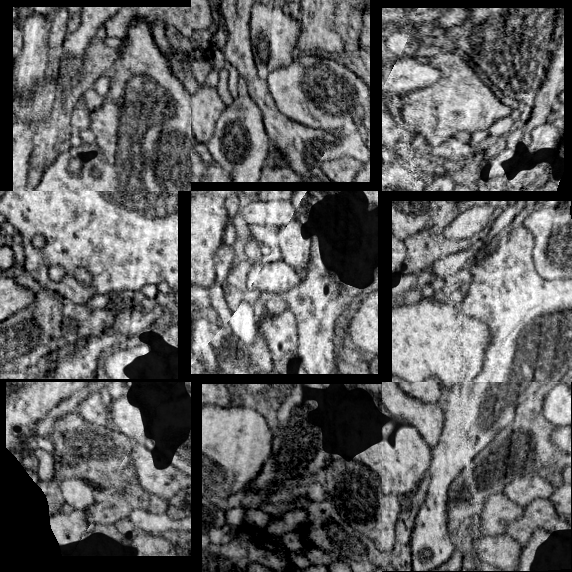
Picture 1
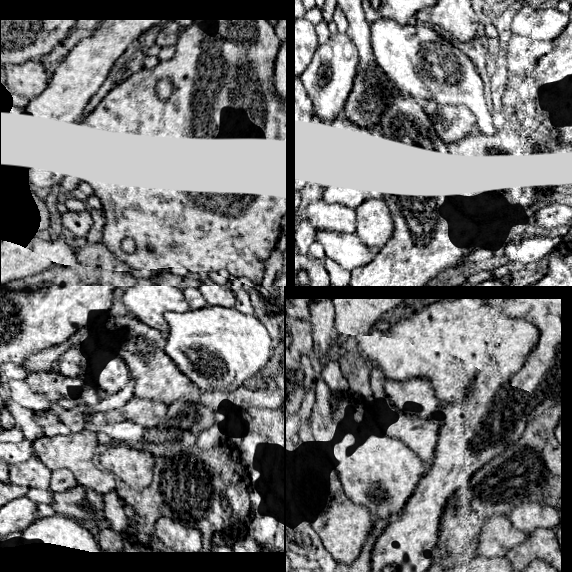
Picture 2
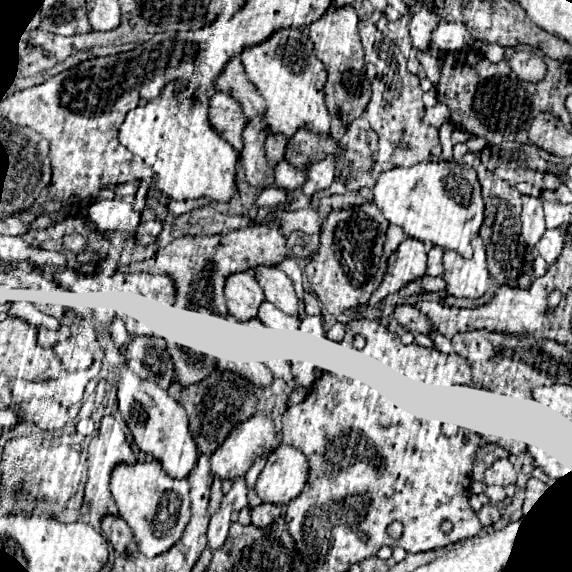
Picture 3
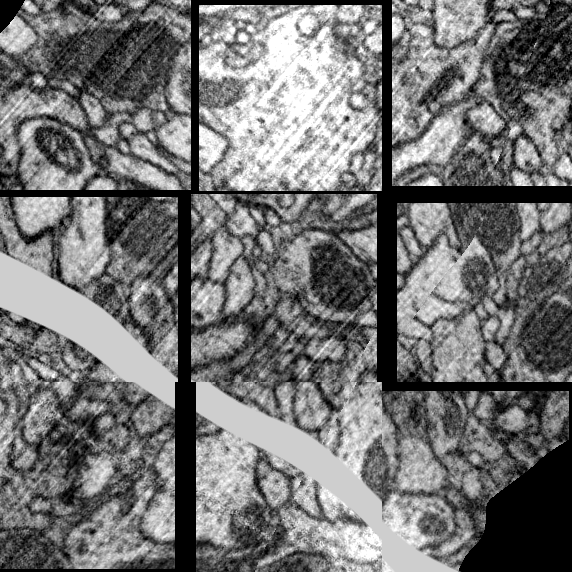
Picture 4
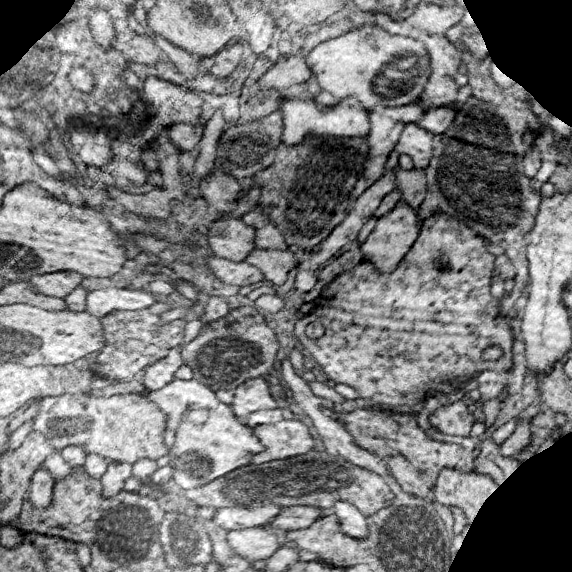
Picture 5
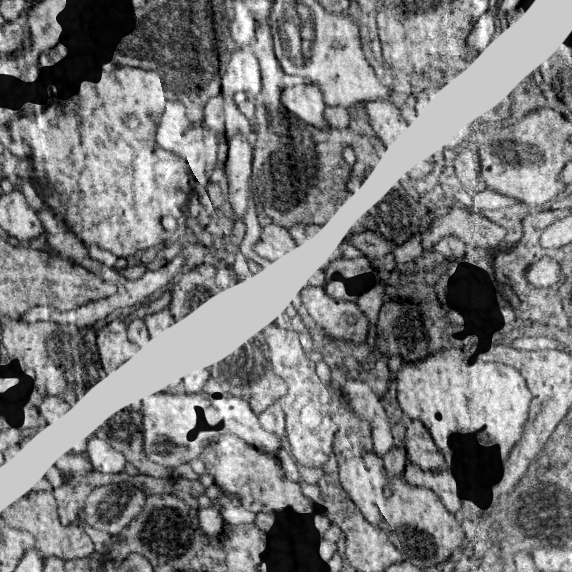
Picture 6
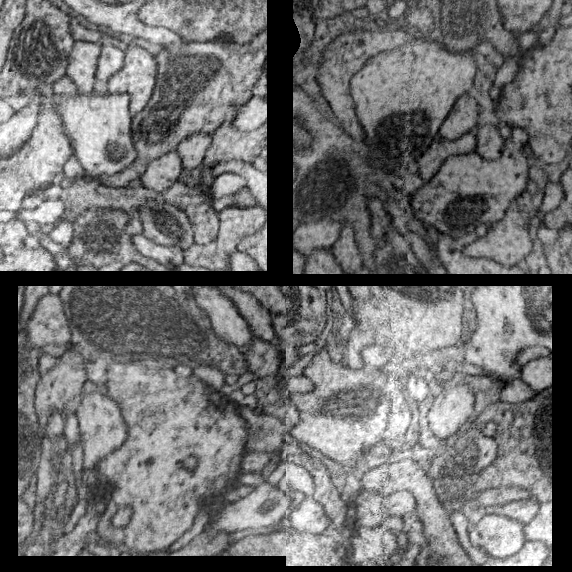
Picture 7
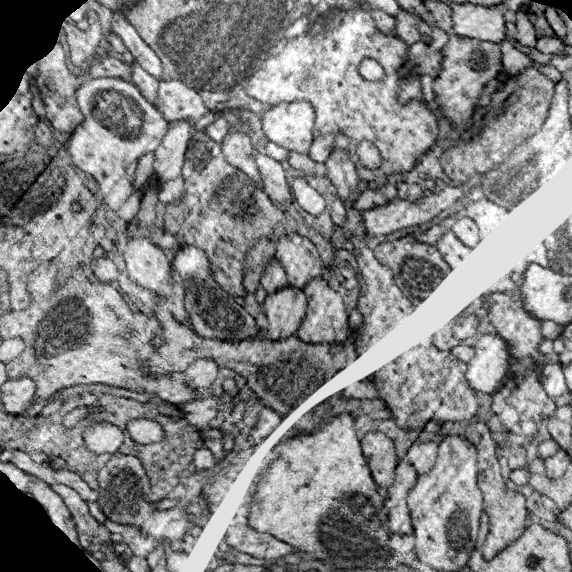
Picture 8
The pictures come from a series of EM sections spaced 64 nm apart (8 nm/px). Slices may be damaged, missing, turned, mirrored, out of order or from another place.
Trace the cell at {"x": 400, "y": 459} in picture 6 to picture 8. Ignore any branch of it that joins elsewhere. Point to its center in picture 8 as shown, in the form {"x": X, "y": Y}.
{"x": 423, "y": 456}

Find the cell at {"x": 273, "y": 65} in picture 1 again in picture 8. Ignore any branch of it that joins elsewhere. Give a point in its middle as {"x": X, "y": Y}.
{"x": 124, "y": 126}

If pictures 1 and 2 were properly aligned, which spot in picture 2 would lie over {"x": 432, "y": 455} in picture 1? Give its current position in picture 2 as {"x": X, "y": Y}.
{"x": 419, "y": 467}

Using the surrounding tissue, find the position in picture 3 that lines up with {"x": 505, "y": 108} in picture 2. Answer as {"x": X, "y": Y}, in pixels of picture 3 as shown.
{"x": 95, "y": 350}

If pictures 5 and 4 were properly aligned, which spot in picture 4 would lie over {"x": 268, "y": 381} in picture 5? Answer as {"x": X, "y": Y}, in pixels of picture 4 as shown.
{"x": 353, "y": 237}

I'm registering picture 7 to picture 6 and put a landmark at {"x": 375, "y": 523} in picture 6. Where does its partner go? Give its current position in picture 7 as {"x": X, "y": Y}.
{"x": 498, "y": 212}

